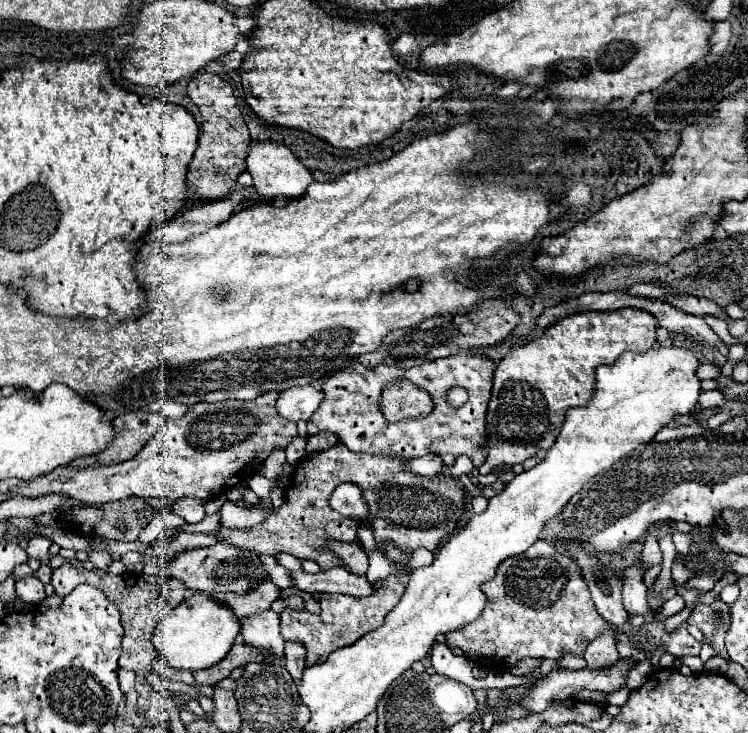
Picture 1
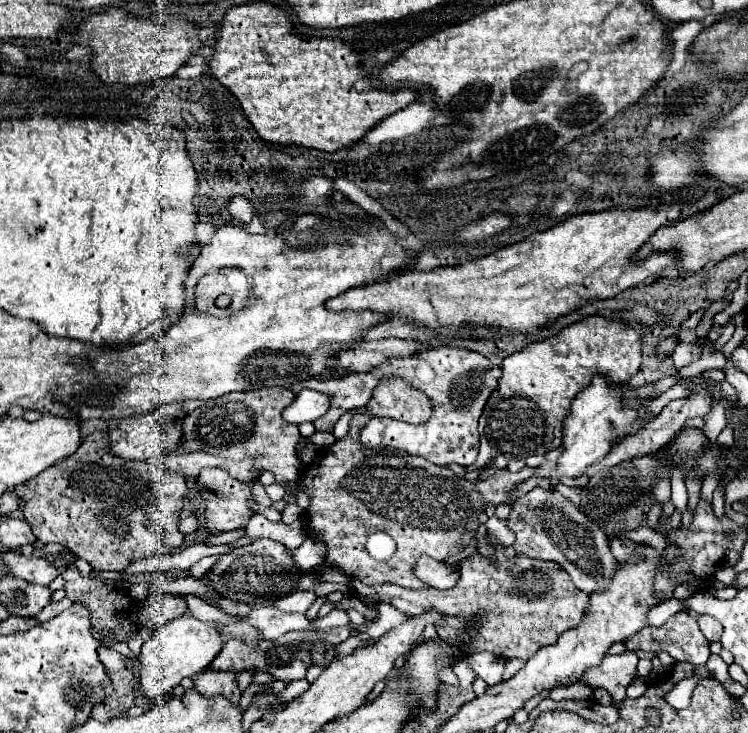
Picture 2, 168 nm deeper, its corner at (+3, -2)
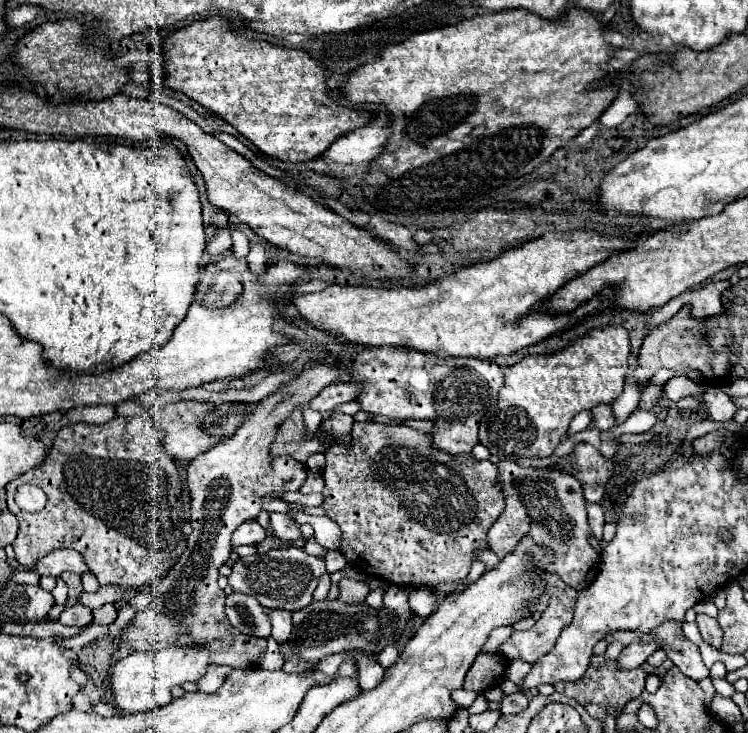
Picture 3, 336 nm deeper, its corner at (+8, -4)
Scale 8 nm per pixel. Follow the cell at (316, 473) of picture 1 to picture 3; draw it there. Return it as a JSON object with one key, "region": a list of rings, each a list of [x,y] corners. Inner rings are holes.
{"region":[[[356,422],[352,428],[352,446],[342,446],[334,444],[326,452],[326,468],[324,468],[324,504],[322,508],[326,510],[328,518],[332,518],[340,530],[342,530],[342,546],[340,552],[344,554],[346,562],[364,574],[370,574],[372,578],[384,580],[386,584],[394,586],[428,586],[436,588],[438,582],[448,582],[448,580],[460,580],[466,578],[470,572],[472,562],[476,560],[476,550],[488,548],[488,528],[496,522],[500,512],[504,510],[504,494],[496,488],[496,478],[498,478],[498,468],[490,460],[476,460],[472,454],[462,454],[462,456],[448,456],[448,452],[438,452],[436,448],[430,448],[430,436],[418,430],[412,430],[408,426],[386,426],[378,422]]]}

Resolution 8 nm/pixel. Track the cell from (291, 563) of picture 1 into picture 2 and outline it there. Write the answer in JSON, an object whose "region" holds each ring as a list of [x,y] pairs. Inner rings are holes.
{"region":[[[305,538],[305,542],[297,550],[293,550],[291,554],[293,554],[295,564],[299,566],[299,570],[309,572],[309,570],[313,570],[315,566],[319,566],[323,562],[325,546],[321,542],[315,542],[311,538]]]}

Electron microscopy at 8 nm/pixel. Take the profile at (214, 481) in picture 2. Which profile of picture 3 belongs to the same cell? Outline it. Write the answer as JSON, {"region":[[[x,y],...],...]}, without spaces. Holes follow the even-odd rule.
{"region":[[[316,364],[316,366],[304,368],[296,378],[292,378],[290,382],[284,382],[276,392],[272,392],[268,398],[258,402],[256,412],[238,426],[236,434],[228,442],[212,448],[210,452],[190,462],[188,490],[190,490],[192,534],[188,536],[188,548],[180,556],[180,560],[174,564],[174,568],[164,578],[160,578],[158,582],[150,586],[154,592],[154,600],[150,602],[146,610],[136,612],[136,616],[132,618],[132,628],[126,632],[124,648],[128,648],[130,652],[140,652],[140,650],[162,650],[174,644],[194,644],[194,646],[208,648],[210,662],[214,664],[226,664],[232,668],[246,668],[246,670],[260,666],[266,652],[266,640],[240,634],[234,626],[230,626],[224,612],[226,596],[224,596],[224,590],[218,586],[218,568],[228,562],[228,554],[232,552],[232,544],[230,544],[232,532],[240,524],[254,520],[260,514],[262,496],[282,492],[282,490],[300,490],[300,486],[306,482],[306,466],[290,456],[270,456],[270,444],[274,442],[278,424],[282,424],[282,420],[286,420],[286,416],[290,416],[294,408],[306,406],[314,396],[318,396],[318,392],[324,386],[334,384],[338,376],[340,376],[338,370],[328,364]]]}

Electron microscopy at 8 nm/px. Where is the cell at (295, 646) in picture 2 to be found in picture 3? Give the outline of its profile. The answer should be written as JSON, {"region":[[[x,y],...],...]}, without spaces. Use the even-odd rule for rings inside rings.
{"region":[[[320,600],[292,614],[294,632],[288,642],[280,646],[284,658],[306,658],[320,660],[324,656],[344,652],[344,650],[364,650],[380,652],[388,644],[394,644],[394,630],[398,624],[398,614],[388,608],[372,608],[366,602],[346,604],[342,600]]]}

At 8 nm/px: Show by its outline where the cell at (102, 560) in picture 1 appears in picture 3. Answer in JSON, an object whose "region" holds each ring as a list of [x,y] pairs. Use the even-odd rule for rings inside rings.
{"region":[[[142,414],[142,416],[114,416],[110,422],[106,424],[86,424],[86,422],[76,422],[76,424],[68,424],[68,426],[62,426],[54,440],[52,440],[52,446],[50,450],[46,452],[42,464],[22,476],[18,476],[16,480],[12,480],[8,486],[6,486],[6,492],[8,492],[8,510],[10,514],[14,514],[20,522],[20,528],[18,528],[18,536],[16,540],[12,542],[14,546],[14,552],[16,552],[16,560],[24,566],[24,568],[32,568],[36,564],[36,560],[42,560],[42,556],[48,556],[52,550],[58,550],[58,548],[72,548],[72,550],[78,550],[86,564],[90,566],[90,572],[98,578],[98,582],[102,586],[106,584],[114,584],[114,586],[120,586],[124,590],[140,590],[144,584],[148,584],[150,580],[158,578],[158,576],[164,576],[176,562],[178,558],[182,556],[182,552],[186,550],[186,536],[182,534],[182,524],[184,524],[184,508],[182,508],[182,480],[180,480],[180,472],[176,468],[176,462],[166,456],[166,452],[162,452],[162,442],[156,438],[156,432],[154,432],[154,426],[152,426],[152,418]],[[22,484],[36,484],[44,490],[46,494],[46,506],[40,510],[40,512],[22,512],[16,502],[14,502],[14,494],[16,494],[16,488],[22,486]]]}

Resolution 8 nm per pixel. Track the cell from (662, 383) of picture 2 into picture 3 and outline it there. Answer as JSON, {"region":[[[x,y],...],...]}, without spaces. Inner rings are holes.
{"region":[[[600,404],[598,408],[592,408],[590,412],[592,412],[592,420],[594,420],[598,430],[610,430],[616,426],[616,420],[612,418],[612,410],[608,404],[606,406]]]}

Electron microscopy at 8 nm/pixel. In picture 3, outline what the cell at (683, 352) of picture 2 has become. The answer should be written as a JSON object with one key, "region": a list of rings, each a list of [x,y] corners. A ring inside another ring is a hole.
{"region":[[[679,376],[673,377],[666,382],[664,392],[666,392],[666,396],[668,396],[672,402],[678,402],[678,400],[682,400],[684,396],[700,396],[703,394],[703,389],[701,384],[693,382],[685,376]]]}

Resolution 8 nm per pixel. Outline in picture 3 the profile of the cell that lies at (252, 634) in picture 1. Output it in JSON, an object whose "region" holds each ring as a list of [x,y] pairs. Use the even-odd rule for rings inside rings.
{"region":[[[268,610],[268,616],[272,620],[272,638],[276,642],[286,642],[290,638],[292,632],[292,618],[290,612],[282,612],[282,610]]]}

